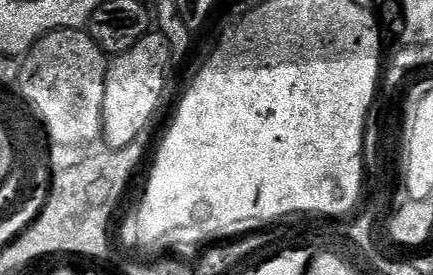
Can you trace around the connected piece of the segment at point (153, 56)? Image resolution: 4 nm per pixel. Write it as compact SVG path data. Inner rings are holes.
M161 33L148 34L132 49L113 56L106 69L102 110L102 139L109 150L119 151L143 138L142 130L158 111L166 87L166 66L171 63L170 45Z

